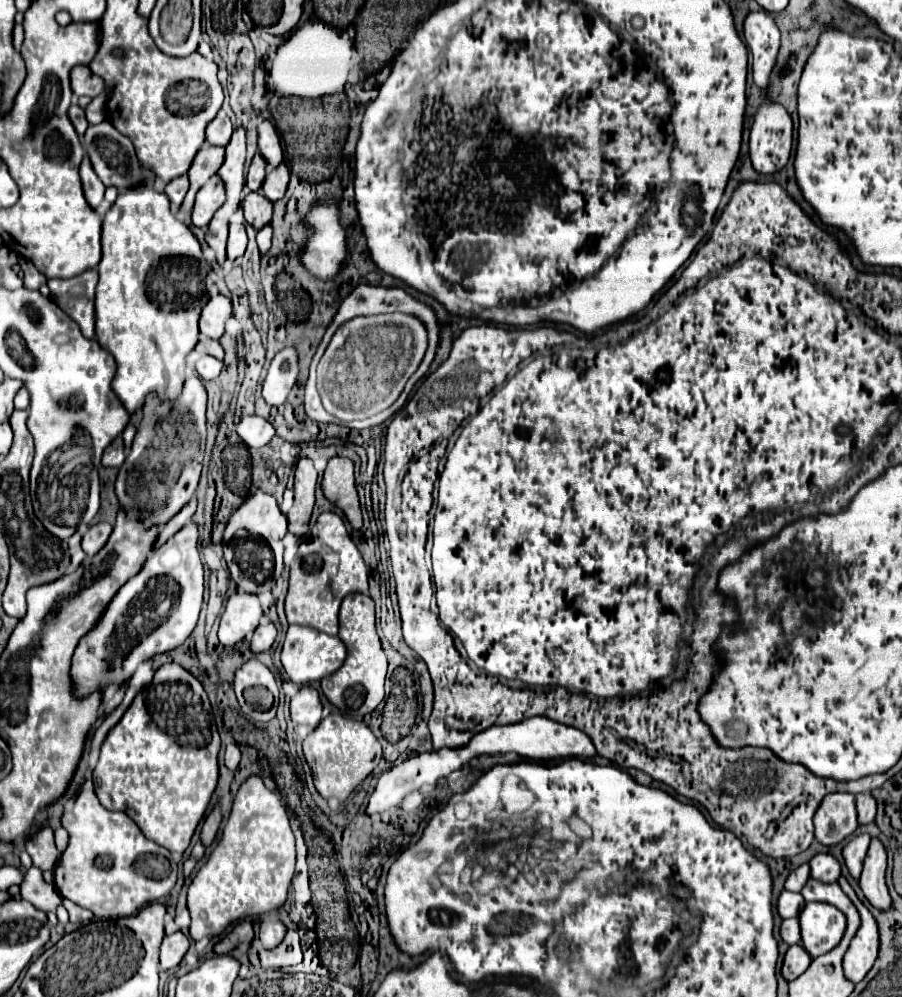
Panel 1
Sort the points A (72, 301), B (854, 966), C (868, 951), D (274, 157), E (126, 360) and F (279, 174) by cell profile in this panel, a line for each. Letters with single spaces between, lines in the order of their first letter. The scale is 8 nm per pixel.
A
B C
D
E
F

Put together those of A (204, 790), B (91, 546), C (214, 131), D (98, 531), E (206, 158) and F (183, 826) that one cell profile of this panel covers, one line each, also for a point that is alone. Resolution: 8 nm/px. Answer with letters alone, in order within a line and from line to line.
A F
B D
C
E

